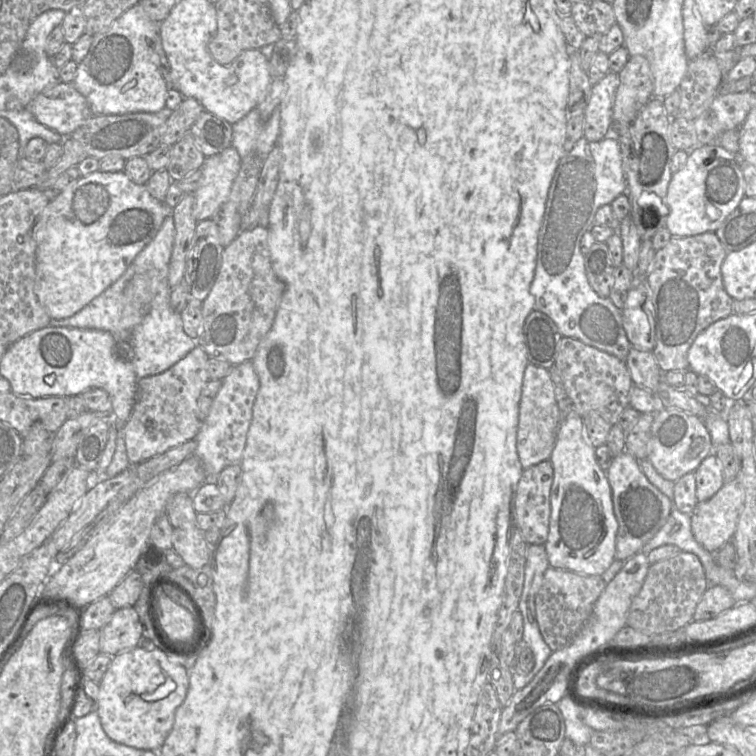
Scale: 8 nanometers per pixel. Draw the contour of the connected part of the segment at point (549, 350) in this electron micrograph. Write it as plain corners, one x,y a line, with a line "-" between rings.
531,311
525,319
523,334
528,363
552,368
562,338
552,319
541,311

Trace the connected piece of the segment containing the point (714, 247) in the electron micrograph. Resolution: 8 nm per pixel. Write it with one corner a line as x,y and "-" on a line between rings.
715,232
673,237
660,250
657,250
653,264
645,276
651,290
653,317
655,320
656,343
652,350
662,372
678,371
685,375
689,369
688,350
696,337
714,322
733,314
734,299
726,292
721,266
728,251
721,244

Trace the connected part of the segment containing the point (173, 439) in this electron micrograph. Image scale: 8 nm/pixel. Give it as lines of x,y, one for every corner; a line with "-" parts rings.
197,344
184,358
168,370
137,379
136,399
132,412
127,422
122,423
126,452
130,464
139,464
184,442
195,439
202,423
197,416
197,400
202,389
209,381
207,372
209,358
204,349

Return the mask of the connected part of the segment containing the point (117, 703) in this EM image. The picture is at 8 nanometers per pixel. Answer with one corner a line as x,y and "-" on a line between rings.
134,647
111,656
111,662
99,683
96,712
107,736
120,744
137,749
158,751
170,733
177,708
183,703
189,688
189,671
169,661
167,654
159,648
147,651

